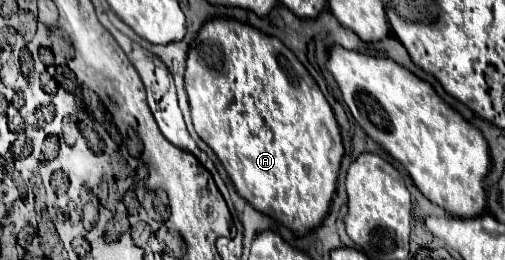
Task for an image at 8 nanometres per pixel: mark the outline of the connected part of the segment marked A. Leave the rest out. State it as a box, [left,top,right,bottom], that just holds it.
[185,17,343,235]

